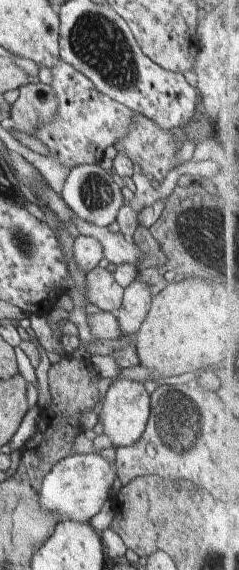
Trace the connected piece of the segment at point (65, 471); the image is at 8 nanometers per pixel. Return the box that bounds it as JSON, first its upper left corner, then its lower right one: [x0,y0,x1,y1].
[39,452,118,523]

